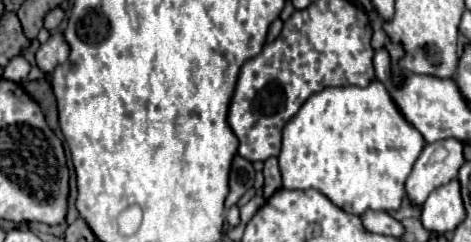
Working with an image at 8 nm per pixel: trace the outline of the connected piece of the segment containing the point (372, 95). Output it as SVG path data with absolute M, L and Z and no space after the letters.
M377 79L367 87L327 87L313 93L299 113L283 127L283 147L279 153L279 169L285 189L317 189L329 197L337 207L347 213L361 215L367 209L393 211L399 209L405 197L405 179L411 173L415 159L419 157L425 141L403 119L403 113L395 107L391 91Z

